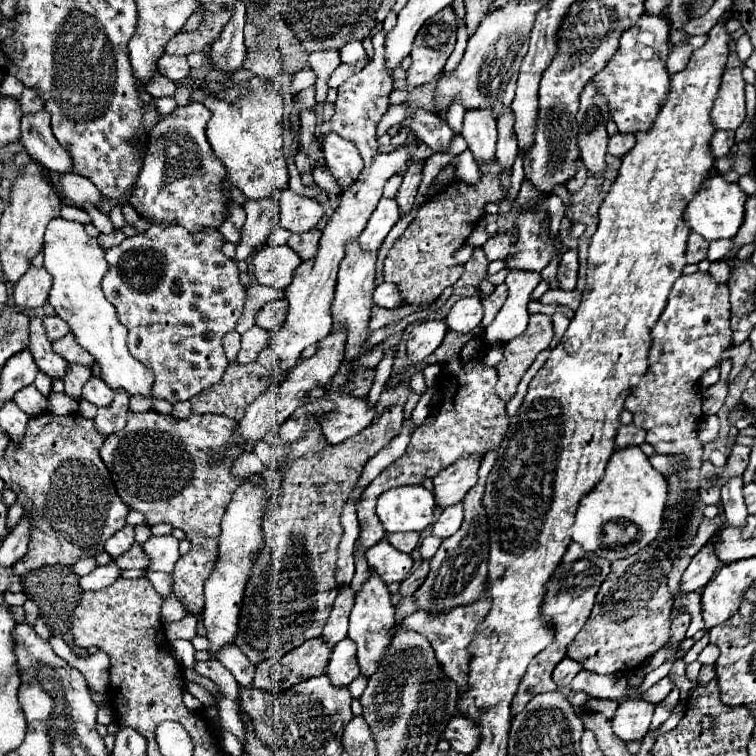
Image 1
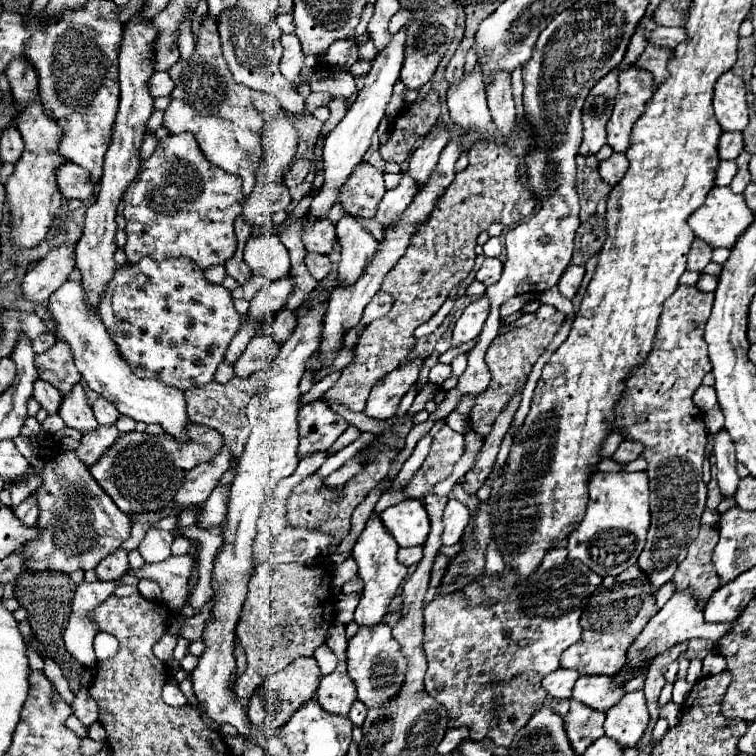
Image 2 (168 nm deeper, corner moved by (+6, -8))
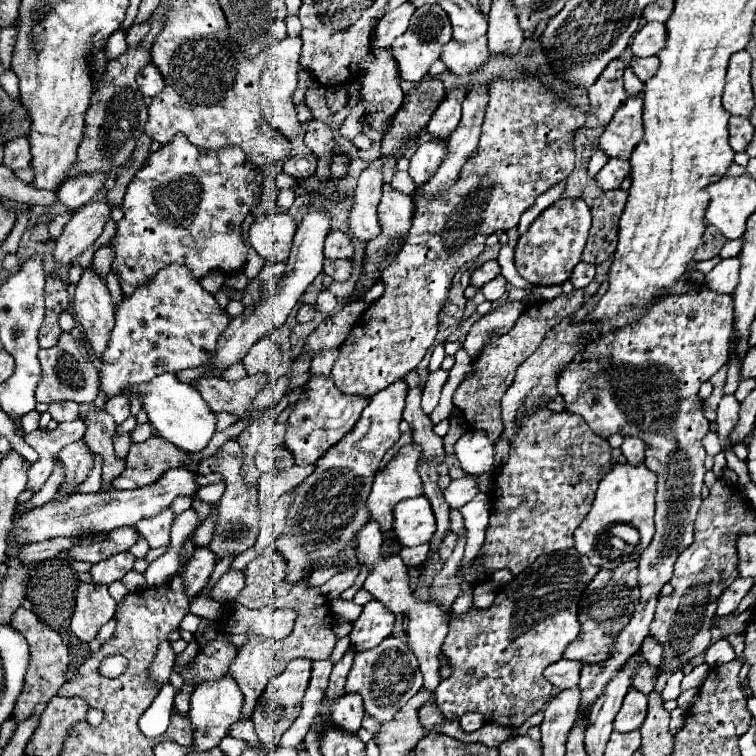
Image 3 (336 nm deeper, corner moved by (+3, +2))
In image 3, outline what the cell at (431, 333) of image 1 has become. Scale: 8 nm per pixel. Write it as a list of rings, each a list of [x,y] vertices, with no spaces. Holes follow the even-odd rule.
[[[399,378],[371,396],[369,404],[361,412],[359,424],[355,424],[355,428],[339,440],[339,444],[329,448],[319,458],[313,474],[297,488],[297,496],[287,514],[285,530],[273,542],[273,548],[277,548],[289,564],[289,582],[301,580],[305,570],[333,558],[345,558],[349,568],[359,564],[355,560],[355,552],[351,552],[351,536],[355,536],[355,532],[367,522],[367,510],[363,508],[367,492],[371,492],[381,458],[401,436],[399,422],[407,392],[409,388],[405,380]]]

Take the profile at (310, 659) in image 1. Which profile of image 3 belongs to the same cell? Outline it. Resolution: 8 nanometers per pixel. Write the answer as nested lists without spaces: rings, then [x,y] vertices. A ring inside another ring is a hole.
[[[295,658],[287,664],[287,668],[275,676],[269,686],[265,688],[265,692],[259,696],[259,702],[251,714],[251,720],[255,722],[255,732],[259,736],[259,740],[269,746],[275,748],[283,736],[283,732],[295,722],[295,718],[301,712],[301,700],[303,700],[303,692],[307,690],[309,684],[309,676],[311,676],[311,660],[307,658]]]

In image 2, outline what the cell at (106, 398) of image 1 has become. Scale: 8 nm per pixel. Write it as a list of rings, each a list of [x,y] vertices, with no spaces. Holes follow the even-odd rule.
[[[98,398],[98,400],[94,402],[92,410],[94,410],[94,416],[96,416],[98,424],[110,426],[110,424],[116,424],[116,420],[120,418],[120,412],[116,410],[116,406],[112,406],[112,402],[108,402],[108,400],[104,400],[104,398]]]

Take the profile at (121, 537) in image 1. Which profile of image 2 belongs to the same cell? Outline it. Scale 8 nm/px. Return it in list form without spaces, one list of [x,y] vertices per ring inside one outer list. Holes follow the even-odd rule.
[[[118,548],[114,554],[106,556],[98,566],[96,566],[96,576],[98,580],[118,580],[122,574],[128,572],[128,554],[126,550]]]

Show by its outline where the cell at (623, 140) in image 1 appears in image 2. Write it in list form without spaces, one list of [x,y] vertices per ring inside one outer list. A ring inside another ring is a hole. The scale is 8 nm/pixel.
[[[612,154],[608,160],[600,162],[600,168],[598,168],[598,174],[600,178],[610,184],[610,186],[616,186],[616,182],[620,182],[620,178],[624,178],[628,170],[628,158],[624,154]]]

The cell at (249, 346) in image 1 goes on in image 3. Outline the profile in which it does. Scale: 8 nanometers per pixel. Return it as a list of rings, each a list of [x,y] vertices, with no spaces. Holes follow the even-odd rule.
[[[263,336],[261,340],[257,340],[249,350],[249,354],[243,358],[247,374],[267,372],[273,376],[279,368],[279,362],[281,362],[281,350],[271,340],[271,336]]]

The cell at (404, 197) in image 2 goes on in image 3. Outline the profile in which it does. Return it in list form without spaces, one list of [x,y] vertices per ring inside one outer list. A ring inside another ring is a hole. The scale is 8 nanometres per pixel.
[[[435,140],[421,144],[409,160],[409,176],[415,184],[425,184],[439,168],[439,160],[443,160],[443,144],[435,144]]]

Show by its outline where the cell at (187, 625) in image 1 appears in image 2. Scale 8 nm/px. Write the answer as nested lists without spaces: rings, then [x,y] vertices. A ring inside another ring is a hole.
[[[166,632],[166,634],[156,642],[156,646],[152,648],[154,656],[156,656],[160,662],[168,662],[168,660],[172,658],[172,650],[174,650],[174,646],[176,646],[176,640],[178,640],[178,636],[172,636],[172,634]]]

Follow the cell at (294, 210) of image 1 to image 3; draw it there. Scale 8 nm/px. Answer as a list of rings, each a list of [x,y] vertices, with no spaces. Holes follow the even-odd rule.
[[[329,230],[325,238],[325,258],[351,258],[353,256],[353,242],[341,230]]]

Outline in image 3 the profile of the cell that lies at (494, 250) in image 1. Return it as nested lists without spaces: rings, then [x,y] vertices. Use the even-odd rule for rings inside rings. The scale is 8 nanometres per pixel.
[[[489,260],[489,262],[485,262],[483,266],[479,266],[479,268],[471,274],[471,284],[479,288],[479,286],[487,284],[489,280],[497,278],[499,274],[501,274],[501,266],[499,266],[499,262],[497,262],[497,260]]]

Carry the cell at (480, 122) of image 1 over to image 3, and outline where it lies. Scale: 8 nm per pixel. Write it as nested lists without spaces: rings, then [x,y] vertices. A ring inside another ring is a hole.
[[[477,40],[471,44],[455,44],[449,42],[443,46],[441,52],[441,60],[445,62],[447,70],[451,70],[453,74],[467,78],[479,70],[483,70],[483,66],[487,64],[487,40]]]

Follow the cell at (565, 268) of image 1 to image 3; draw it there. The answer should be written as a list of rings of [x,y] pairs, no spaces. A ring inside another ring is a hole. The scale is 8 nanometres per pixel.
[[[579,262],[573,272],[571,272],[571,278],[569,282],[575,286],[575,288],[585,288],[595,276],[595,264],[587,264],[587,262]]]

